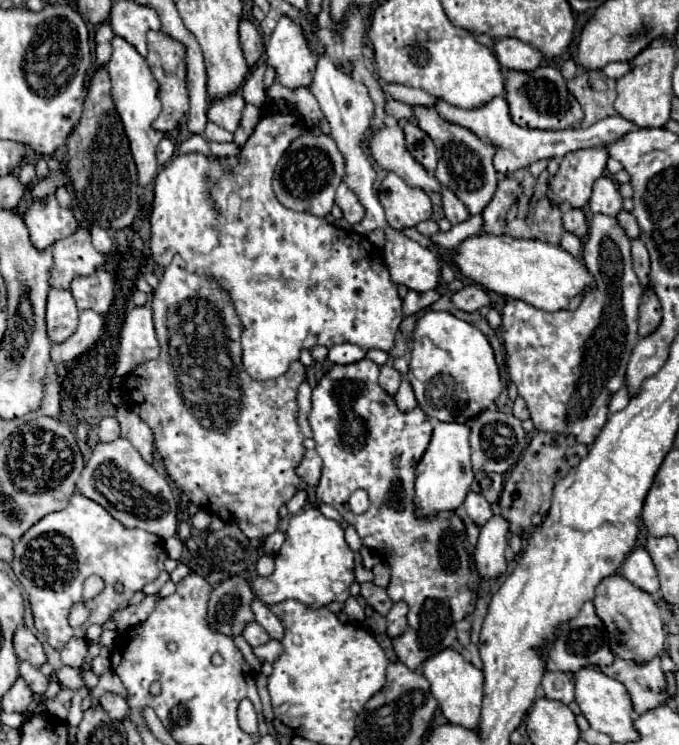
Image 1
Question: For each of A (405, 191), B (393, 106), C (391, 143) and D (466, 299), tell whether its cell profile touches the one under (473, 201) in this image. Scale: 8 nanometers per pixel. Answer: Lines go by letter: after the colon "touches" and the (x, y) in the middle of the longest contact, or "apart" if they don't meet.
A: apart
B: touches (415, 115)
C: touches (436, 179)
D: apart

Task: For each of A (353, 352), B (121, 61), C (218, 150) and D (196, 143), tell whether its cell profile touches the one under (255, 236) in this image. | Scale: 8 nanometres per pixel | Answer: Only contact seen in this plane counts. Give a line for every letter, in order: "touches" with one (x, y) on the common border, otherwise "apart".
A: touches (349, 343)
B: touches (157, 174)
C: touches (230, 156)
D: touches (199, 153)

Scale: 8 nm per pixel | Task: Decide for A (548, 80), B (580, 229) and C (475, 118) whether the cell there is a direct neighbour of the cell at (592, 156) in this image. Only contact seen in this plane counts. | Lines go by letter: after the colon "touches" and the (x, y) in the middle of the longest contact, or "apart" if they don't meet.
A: apart
B: touches (573, 206)
C: touches (581, 148)

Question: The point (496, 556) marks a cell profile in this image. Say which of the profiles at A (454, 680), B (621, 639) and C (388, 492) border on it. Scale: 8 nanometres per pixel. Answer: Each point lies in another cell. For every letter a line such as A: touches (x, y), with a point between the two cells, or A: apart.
A: apart
B: apart
C: touches (474, 564)

